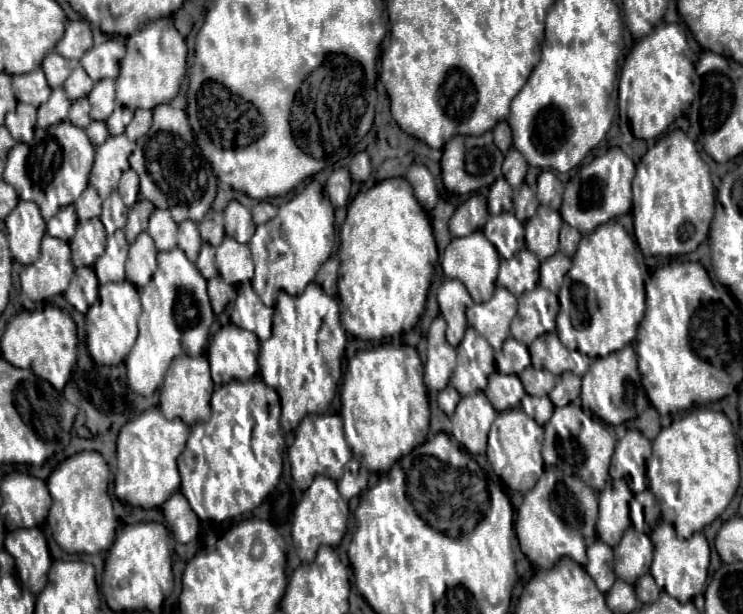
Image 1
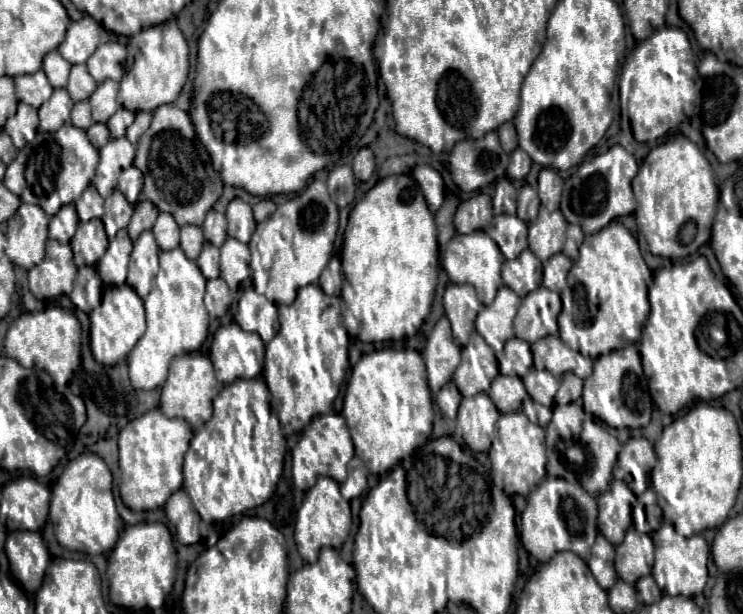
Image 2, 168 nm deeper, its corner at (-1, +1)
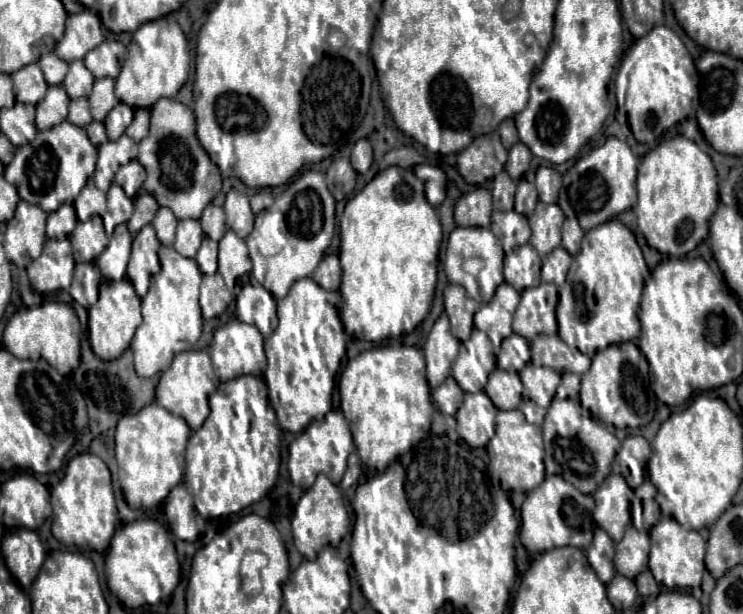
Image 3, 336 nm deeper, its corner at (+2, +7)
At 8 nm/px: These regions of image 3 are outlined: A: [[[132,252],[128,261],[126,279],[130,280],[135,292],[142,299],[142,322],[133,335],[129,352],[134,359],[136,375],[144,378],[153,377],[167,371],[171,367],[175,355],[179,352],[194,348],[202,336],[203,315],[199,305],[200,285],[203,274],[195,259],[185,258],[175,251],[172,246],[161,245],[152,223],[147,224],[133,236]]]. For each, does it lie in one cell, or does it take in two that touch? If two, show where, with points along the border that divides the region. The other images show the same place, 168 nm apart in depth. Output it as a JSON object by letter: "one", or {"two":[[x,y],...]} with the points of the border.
{"A":{"two":[[161,245],[157,250],[159,270],[151,277],[148,290],[142,299]]}}

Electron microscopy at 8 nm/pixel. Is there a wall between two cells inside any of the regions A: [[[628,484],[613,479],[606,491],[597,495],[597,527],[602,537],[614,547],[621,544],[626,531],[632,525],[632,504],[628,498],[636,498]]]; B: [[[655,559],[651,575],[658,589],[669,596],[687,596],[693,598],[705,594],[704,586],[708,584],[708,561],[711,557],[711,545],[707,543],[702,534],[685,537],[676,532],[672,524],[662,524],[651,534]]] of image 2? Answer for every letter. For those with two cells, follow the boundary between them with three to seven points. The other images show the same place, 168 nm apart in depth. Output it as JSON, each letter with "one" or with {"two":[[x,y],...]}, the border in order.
{"A":"one","B":"one"}

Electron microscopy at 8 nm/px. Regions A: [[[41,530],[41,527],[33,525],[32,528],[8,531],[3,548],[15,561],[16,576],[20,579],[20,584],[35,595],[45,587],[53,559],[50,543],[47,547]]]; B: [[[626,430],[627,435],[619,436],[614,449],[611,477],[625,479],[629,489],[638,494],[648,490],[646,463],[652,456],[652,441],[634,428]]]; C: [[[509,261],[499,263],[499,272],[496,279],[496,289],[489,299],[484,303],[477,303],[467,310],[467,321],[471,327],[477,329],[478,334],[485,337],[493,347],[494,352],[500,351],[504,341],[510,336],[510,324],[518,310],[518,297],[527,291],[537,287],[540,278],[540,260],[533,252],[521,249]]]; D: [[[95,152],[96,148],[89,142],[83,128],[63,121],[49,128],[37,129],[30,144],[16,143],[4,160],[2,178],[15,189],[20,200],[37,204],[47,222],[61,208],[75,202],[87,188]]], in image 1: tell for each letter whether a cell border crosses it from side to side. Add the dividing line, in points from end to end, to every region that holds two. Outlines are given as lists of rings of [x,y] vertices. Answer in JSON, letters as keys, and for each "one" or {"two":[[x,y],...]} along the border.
{"A":"one","B":"one","C":{"two":[[496,286],[503,286],[517,298]]},"D":"one"}

